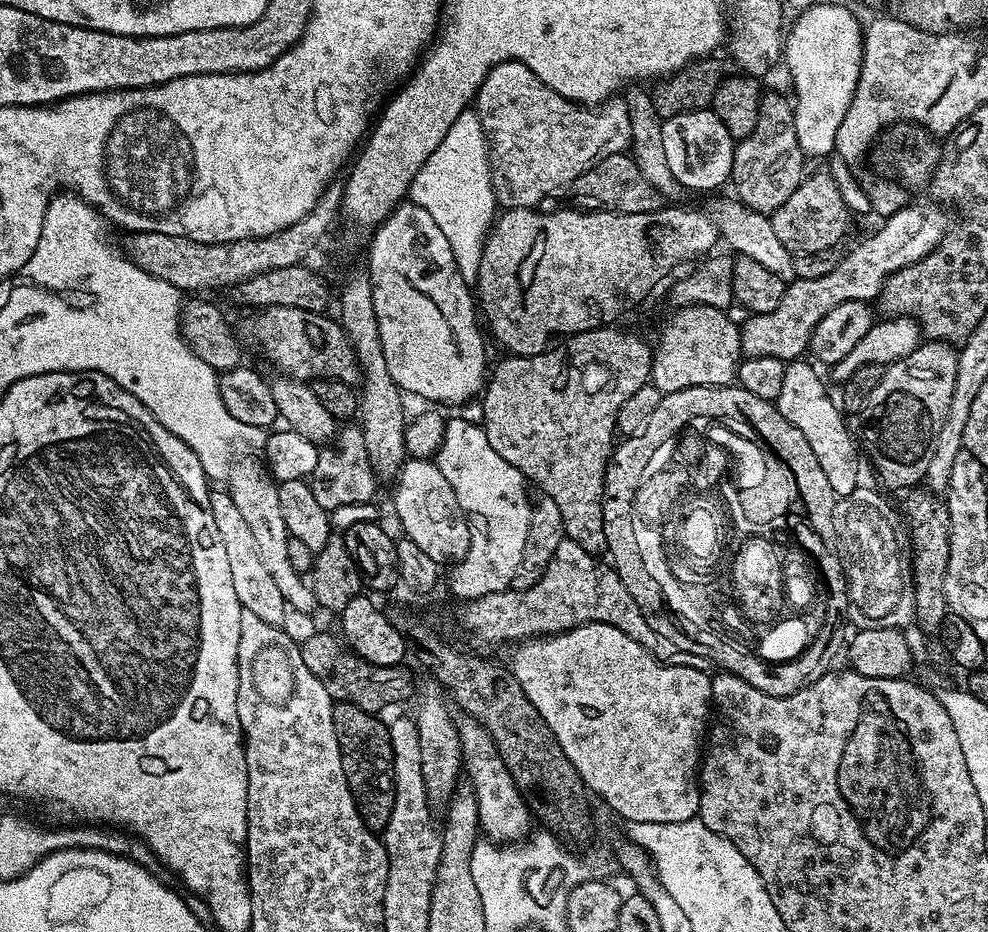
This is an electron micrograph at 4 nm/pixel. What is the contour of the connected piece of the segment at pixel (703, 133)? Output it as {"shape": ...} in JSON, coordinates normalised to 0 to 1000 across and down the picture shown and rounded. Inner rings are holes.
{"shape":[[[720,115],[704,116],[691,119],[684,124],[677,124],[670,132],[670,161],[674,161],[674,174],[678,177],[678,187],[684,192],[689,203],[701,202],[704,206],[721,206],[734,196],[738,196],[741,188],[741,175],[745,164],[746,151],[741,149],[739,139],[731,135]]]}

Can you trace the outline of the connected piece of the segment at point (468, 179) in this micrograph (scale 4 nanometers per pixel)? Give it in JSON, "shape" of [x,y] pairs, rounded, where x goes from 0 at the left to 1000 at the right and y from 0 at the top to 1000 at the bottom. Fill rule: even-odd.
{"shape":[[[482,119],[464,122],[460,135],[451,139],[451,148],[443,152],[443,161],[427,174],[427,182],[419,187],[415,215],[439,234],[451,260],[455,260],[455,268],[460,268],[460,281],[464,281],[468,298],[474,306],[481,306],[490,259],[504,231],[494,148]]]}

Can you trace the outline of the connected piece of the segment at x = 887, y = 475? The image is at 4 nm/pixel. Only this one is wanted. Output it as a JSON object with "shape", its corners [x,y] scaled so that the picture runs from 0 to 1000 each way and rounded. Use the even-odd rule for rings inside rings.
{"shape":[[[954,365],[933,367],[917,384],[896,394],[892,409],[876,431],[872,441],[874,460],[871,461],[869,471],[872,473],[878,497],[879,494],[883,497],[884,504],[891,510],[891,515],[897,523],[922,526],[934,516],[937,504],[941,504],[941,491],[945,491],[947,471],[953,461],[953,453],[957,453],[962,427],[966,427],[966,406],[970,406],[969,381],[969,374],[963,369],[956,369]]]}

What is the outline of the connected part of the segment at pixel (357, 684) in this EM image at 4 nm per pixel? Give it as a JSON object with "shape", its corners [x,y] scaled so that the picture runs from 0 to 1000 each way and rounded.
{"shape":[[[320,678],[317,682],[312,682],[309,687],[303,688],[306,710],[326,736],[330,736],[330,745],[338,753],[354,753],[366,758],[366,762],[371,764],[388,765],[389,755],[401,755],[404,751],[409,751],[417,742],[417,721],[413,715],[400,712],[399,715],[379,715],[371,712],[365,704],[361,704],[351,690],[343,681],[335,682],[332,678]]]}

